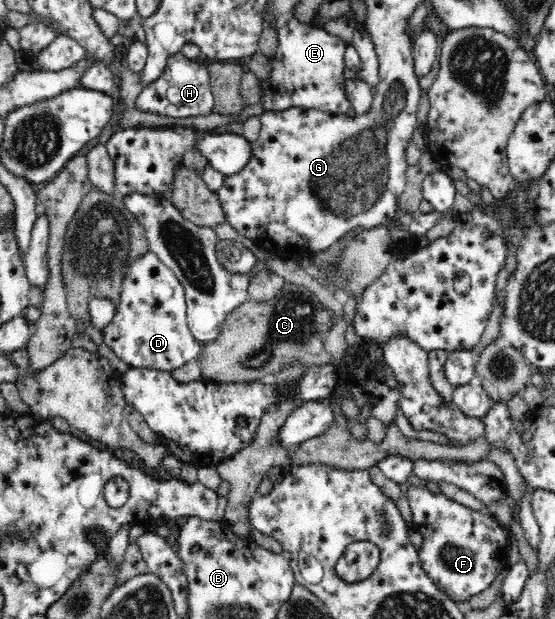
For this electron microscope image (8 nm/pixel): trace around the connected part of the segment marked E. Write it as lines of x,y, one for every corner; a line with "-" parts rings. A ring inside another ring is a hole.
290,16
280,22
278,36
279,45
271,59
274,76
269,83
260,81
264,109
287,109
295,106
346,115
352,103
346,90
349,79
343,74
346,66
345,41
327,32
324,27
319,28

